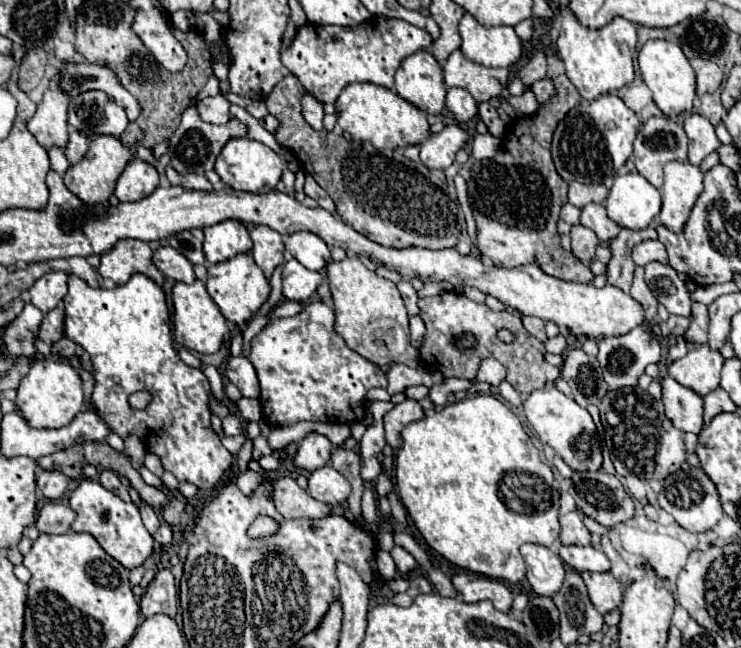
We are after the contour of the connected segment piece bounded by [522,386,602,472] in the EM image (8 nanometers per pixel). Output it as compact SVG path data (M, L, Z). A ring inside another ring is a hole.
M538 388L524 400L524 416L534 426L538 438L552 446L556 454L574 470L590 472L602 466L602 450L596 438L596 426L590 412L578 406L572 398L564 396L560 390L552 388Z

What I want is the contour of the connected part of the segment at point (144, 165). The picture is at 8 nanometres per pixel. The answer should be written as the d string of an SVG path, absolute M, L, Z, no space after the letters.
M132 158L120 174L114 194L120 202L142 200L144 196L148 196L148 192L152 192L152 188L156 188L156 184L158 170L140 158Z

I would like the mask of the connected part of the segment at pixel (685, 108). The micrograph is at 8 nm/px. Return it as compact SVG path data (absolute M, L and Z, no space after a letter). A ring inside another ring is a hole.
M648 40L638 52L638 66L646 86L654 94L654 102L668 118L676 120L682 112L692 112L692 100L696 96L696 76L680 46L670 40Z

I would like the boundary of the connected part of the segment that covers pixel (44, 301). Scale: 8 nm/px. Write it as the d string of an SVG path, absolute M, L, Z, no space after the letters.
M48 272L44 274L32 288L30 288L30 302L40 310L40 312L50 312L56 308L56 304L66 296L66 286L68 274L64 272Z

